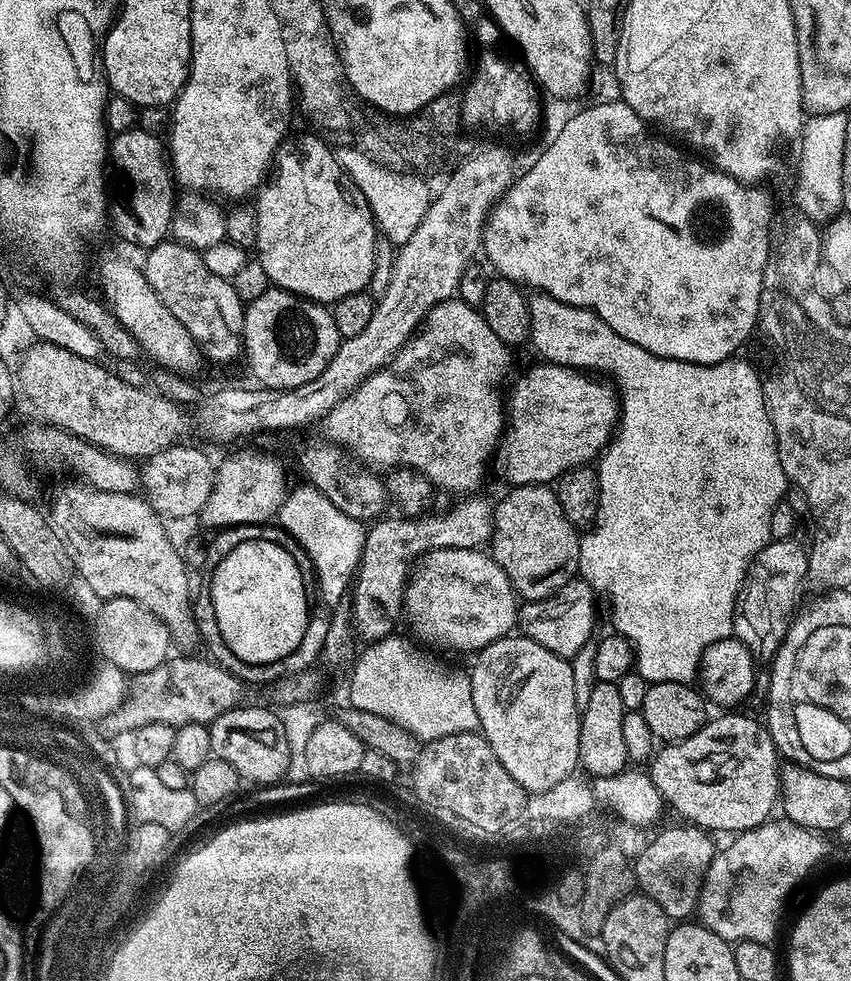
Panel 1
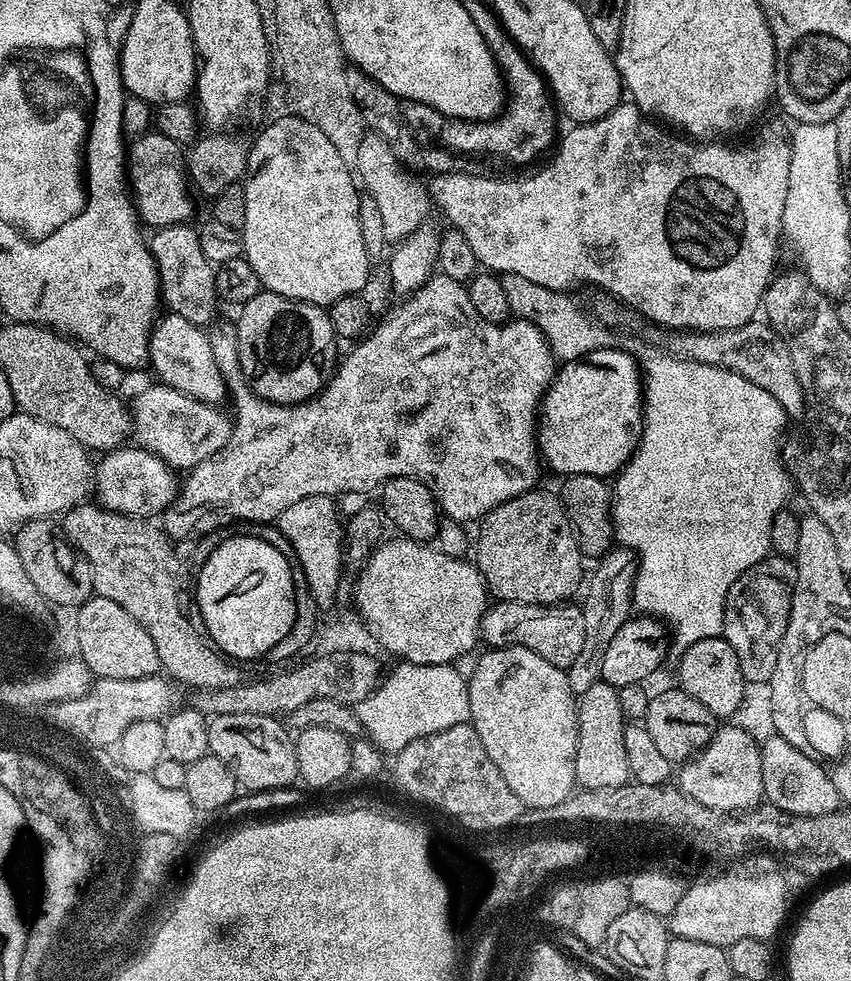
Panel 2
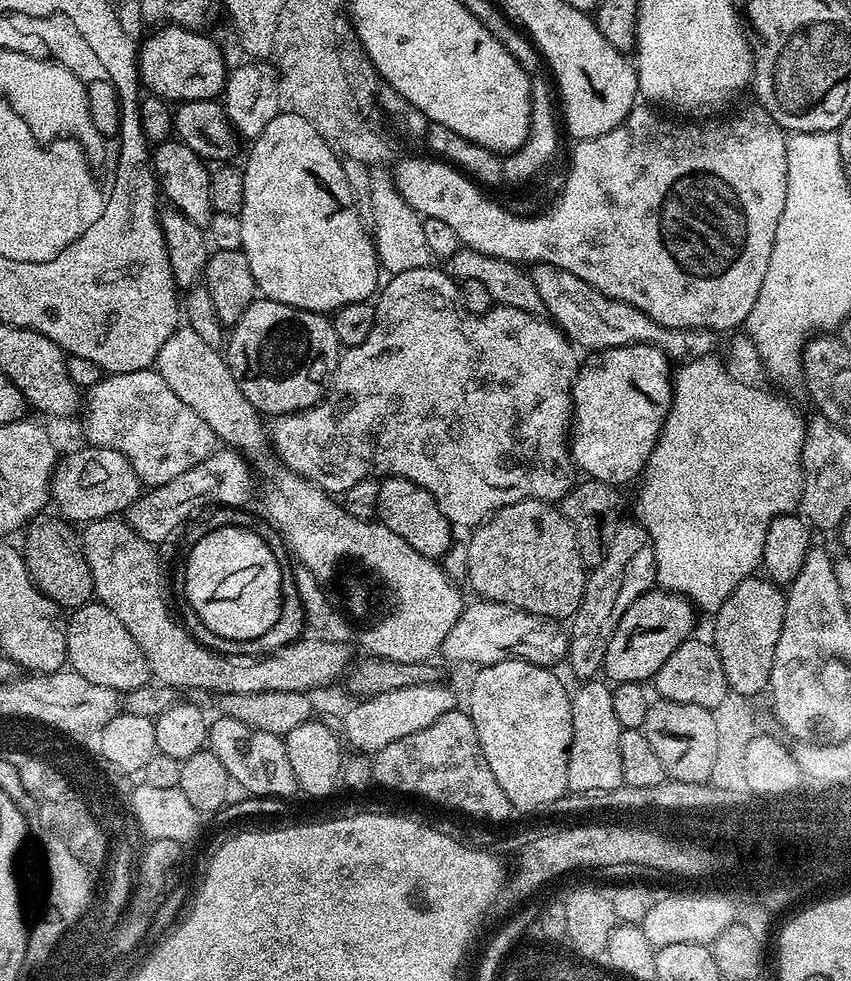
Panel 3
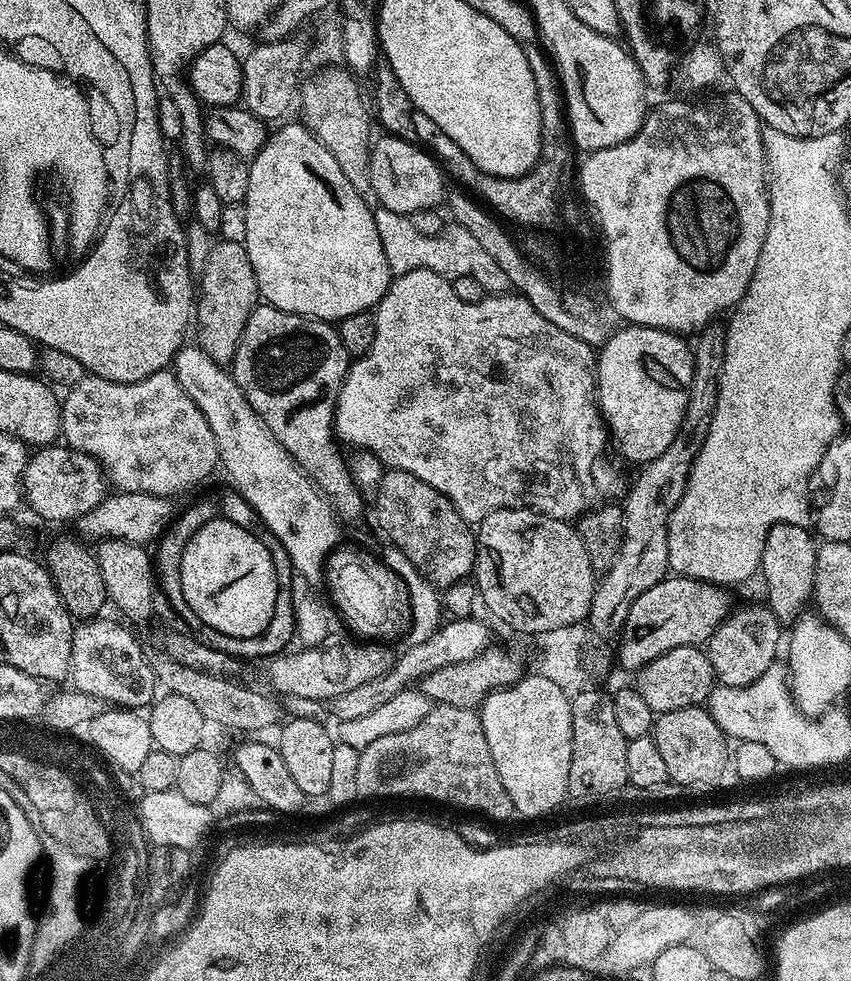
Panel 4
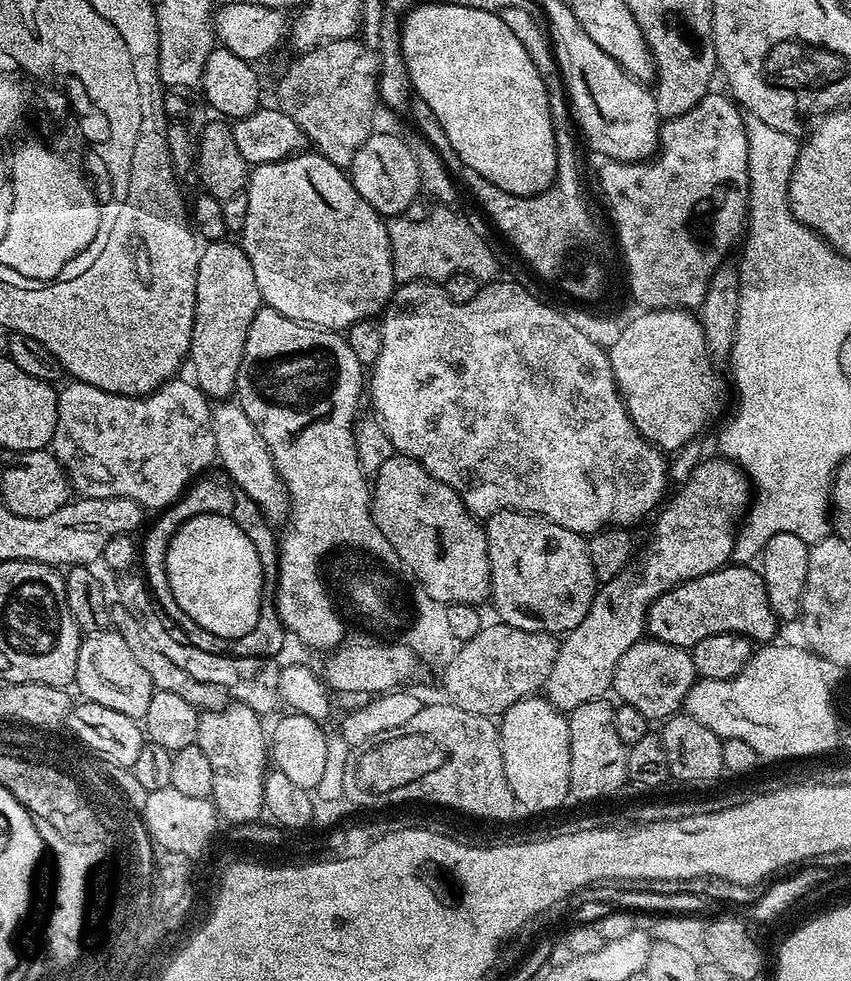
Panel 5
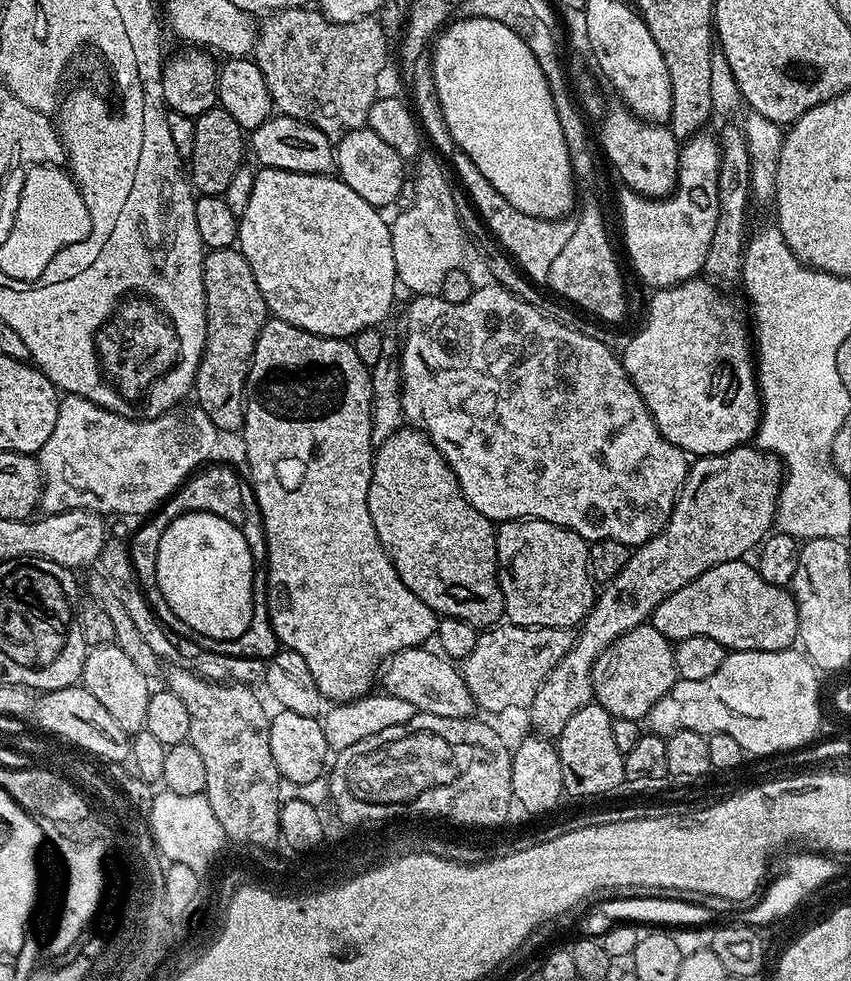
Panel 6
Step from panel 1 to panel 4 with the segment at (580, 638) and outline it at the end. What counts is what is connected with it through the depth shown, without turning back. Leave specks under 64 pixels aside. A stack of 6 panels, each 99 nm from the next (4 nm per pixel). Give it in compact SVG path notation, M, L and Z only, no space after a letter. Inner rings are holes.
M449 619L447 622L441 623L436 632L430 634L430 638L409 643L409 648L401 656L399 653L393 659L392 668L386 670L386 674L365 682L360 687L360 692L372 695L371 706L383 706L390 698L394 698L394 694L409 691L414 682L423 680L426 674L434 674L434 670L442 670L442 666L454 666L454 662L466 662L478 654L489 651L488 628L482 621L476 619Z

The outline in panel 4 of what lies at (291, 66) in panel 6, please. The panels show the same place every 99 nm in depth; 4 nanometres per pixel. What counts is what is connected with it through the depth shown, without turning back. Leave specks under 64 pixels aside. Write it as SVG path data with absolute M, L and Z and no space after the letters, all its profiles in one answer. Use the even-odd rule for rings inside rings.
M324 68L317 76L312 76L308 81L303 81L302 87L298 92L298 108L300 104L300 112L302 123L305 128L320 139L322 146L326 146L326 150L330 150L330 154L334 154L334 162L338 162L338 166L342 170L342 174L346 174L346 178L350 178L350 186L354 186L354 190L358 190L361 194L371 193L372 183L370 182L370 154L372 153L372 144L368 135L374 128L373 121L368 121L368 112L370 116L370 108L364 105L364 96L360 93L360 84L347 72L344 68Z

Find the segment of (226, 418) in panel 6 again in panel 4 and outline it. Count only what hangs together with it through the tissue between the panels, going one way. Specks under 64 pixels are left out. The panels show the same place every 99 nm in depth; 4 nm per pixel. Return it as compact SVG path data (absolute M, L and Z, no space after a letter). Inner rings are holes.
M229 240L213 243L210 258L206 258L206 270L198 277L198 295L194 300L195 343L214 362L231 365L238 342L242 342L242 330L246 330L246 322L260 299L254 266L250 266L244 245Z

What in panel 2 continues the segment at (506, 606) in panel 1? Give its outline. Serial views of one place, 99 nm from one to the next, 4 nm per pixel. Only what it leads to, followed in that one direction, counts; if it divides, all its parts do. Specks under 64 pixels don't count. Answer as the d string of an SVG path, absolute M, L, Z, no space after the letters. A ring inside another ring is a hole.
M397 535L396 540L379 543L365 562L356 586L355 607L367 615L372 632L383 641L380 646L400 662L409 664L452 664L464 656L480 640L480 623L490 607L488 585L475 563L467 559L442 554L428 542L409 540Z

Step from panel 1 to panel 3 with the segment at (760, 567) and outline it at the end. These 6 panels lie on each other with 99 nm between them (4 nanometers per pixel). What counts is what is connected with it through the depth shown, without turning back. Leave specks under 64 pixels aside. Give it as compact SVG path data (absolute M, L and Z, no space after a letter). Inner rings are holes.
M749 578L728 595L722 606L714 614L716 629L710 635L711 643L716 646L718 658L722 658L722 668L726 670L728 687L742 696L758 697L760 691L768 688L768 679L774 666L774 650L778 646L778 634L782 634L782 618L786 614L786 592L774 581L761 578Z

